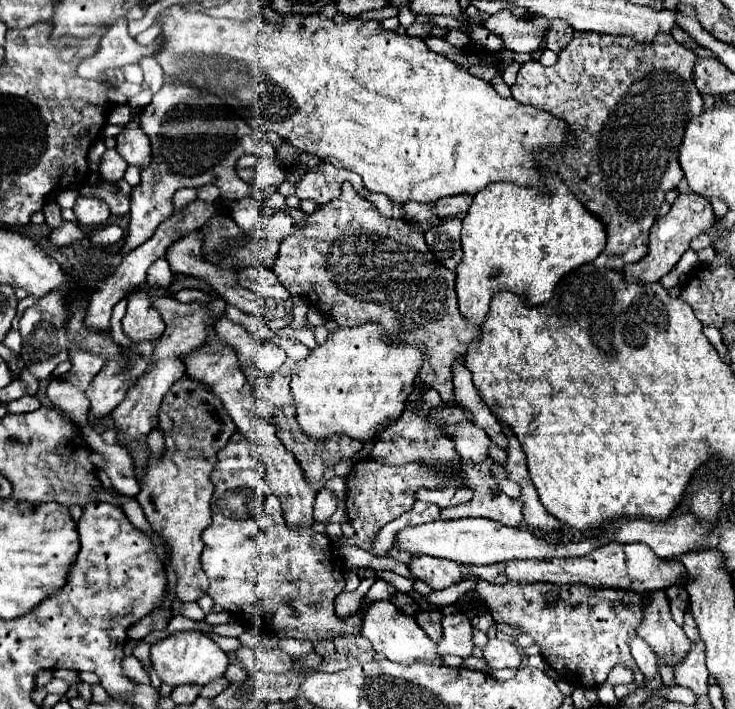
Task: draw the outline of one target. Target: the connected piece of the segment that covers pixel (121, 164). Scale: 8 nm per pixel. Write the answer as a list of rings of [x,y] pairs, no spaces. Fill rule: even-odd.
[[[115,148],[105,150],[105,154],[101,158],[101,164],[99,164],[101,176],[109,182],[117,182],[117,180],[123,178],[125,170],[127,170],[127,162],[119,156],[119,152]]]

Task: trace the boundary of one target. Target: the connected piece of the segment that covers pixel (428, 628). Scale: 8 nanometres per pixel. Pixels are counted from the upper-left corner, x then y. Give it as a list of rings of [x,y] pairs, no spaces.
[[[419,610],[417,614],[415,614],[415,620],[417,620],[417,624],[427,632],[427,636],[435,642],[435,640],[439,640],[439,632],[441,632],[441,628],[439,628],[439,620],[441,620],[441,612],[439,610]]]

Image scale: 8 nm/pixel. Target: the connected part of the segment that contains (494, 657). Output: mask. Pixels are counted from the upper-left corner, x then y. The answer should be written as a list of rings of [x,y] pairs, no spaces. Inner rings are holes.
[[[489,638],[483,656],[491,668],[519,668],[521,664],[519,650],[509,640],[501,638]]]

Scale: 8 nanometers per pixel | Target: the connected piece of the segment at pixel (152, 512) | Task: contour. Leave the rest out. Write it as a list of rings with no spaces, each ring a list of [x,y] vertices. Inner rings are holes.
[[[183,376],[179,378],[173,386],[171,392],[165,394],[163,404],[159,408],[159,430],[165,436],[165,448],[163,452],[153,452],[147,444],[145,444],[145,452],[147,452],[147,462],[145,466],[139,466],[139,470],[135,470],[139,474],[139,494],[135,496],[137,502],[141,504],[145,518],[149,520],[149,524],[153,526],[155,532],[159,532],[173,548],[173,568],[177,572],[177,596],[183,602],[191,602],[201,598],[207,588],[209,588],[209,580],[201,568],[199,556],[203,550],[203,540],[201,540],[201,532],[211,524],[211,496],[213,496],[213,484],[209,480],[213,468],[215,468],[215,454],[227,444],[227,440],[233,436],[235,432],[235,424],[229,418],[227,410],[223,408],[221,400],[215,398],[209,390],[205,390],[199,382]]]

